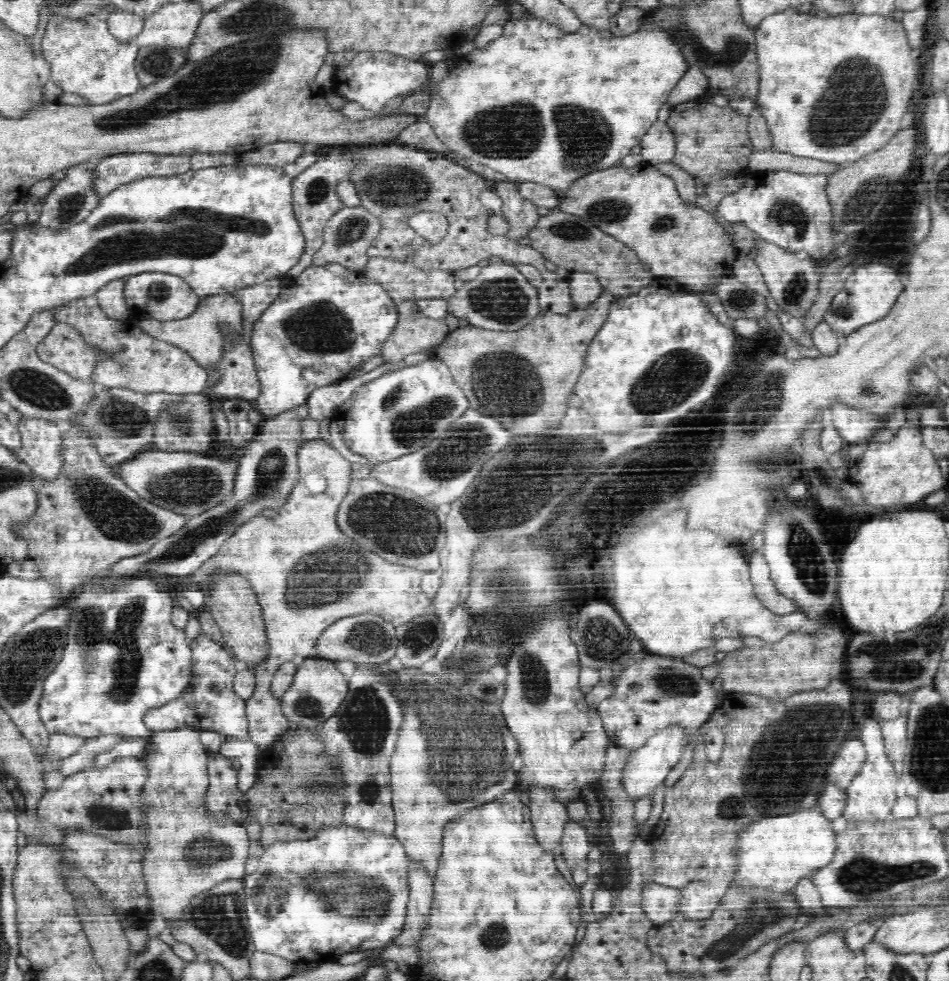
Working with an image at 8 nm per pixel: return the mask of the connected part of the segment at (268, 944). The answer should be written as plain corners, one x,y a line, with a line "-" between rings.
328,826
322,832
318,830
318,834
310,840
294,840
292,842
272,842
268,846
264,846
265,850
260,858
258,870
254,874
246,874
243,879
245,887
245,912
247,915
249,932
252,935
255,950
274,954
284,960
298,963
316,962
318,965
327,962
337,962
338,958
346,952
362,952
362,950
376,948
383,949
392,940
402,932
404,922
406,922
406,908
408,908
408,900
410,900
410,886
408,886
408,858
404,852
404,846
398,842
394,835
380,834
370,832
370,830
362,830
356,826

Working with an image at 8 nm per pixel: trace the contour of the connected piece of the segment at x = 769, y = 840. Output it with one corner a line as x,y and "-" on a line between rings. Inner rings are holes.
820,808
812,810
800,810
794,814
786,816
776,816
776,818
764,818
754,824
750,824
742,836
740,836
740,848
738,848
738,874
734,878
736,884
732,886
742,886
738,890
772,889
776,893
788,893
794,891
794,886
798,885
804,878
811,878
812,872
816,873
823,867
829,866
835,855
834,829
831,820
820,812

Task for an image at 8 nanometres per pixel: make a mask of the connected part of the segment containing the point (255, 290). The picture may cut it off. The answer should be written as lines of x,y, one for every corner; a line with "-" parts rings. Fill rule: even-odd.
267,279
266,282
233,291
233,298
242,304
242,320
254,326
266,310
280,295
280,279

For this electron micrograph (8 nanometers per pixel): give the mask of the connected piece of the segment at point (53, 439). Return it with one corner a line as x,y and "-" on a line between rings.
23,418
17,429
22,442
17,457
33,470
37,479
54,479
62,468
62,434
56,422

